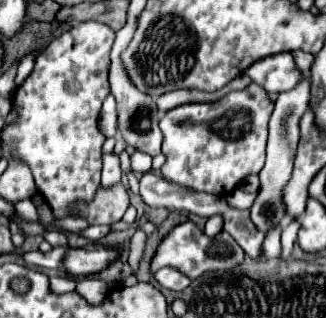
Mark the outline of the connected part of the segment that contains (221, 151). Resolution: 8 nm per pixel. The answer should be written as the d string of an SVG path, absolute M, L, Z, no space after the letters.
M248 85L242 91L232 91L214 103L188 103L170 109L160 121L160 129L164 135L162 153L166 155L166 163L162 165L162 177L192 191L204 191L218 197L230 195L240 185L240 181L244 181L244 177L260 173L260 169L264 167L268 121L272 109L274 103L270 101L268 93L260 89L260 85Z

